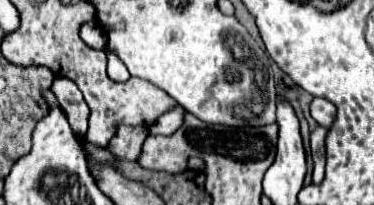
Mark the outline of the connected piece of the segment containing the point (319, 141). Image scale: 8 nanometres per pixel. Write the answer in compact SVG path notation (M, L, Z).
M315 128L311 132L311 156L313 156L313 182L321 184L325 174L325 128Z

